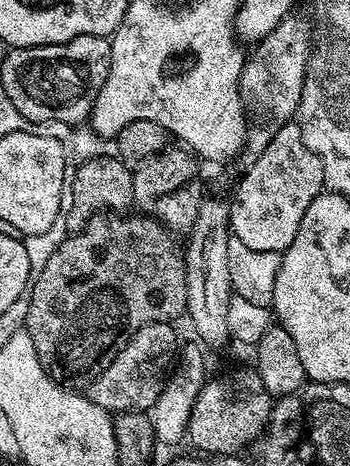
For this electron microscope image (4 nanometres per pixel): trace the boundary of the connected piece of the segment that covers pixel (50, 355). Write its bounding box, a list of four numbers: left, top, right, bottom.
[25,212,187,384]

